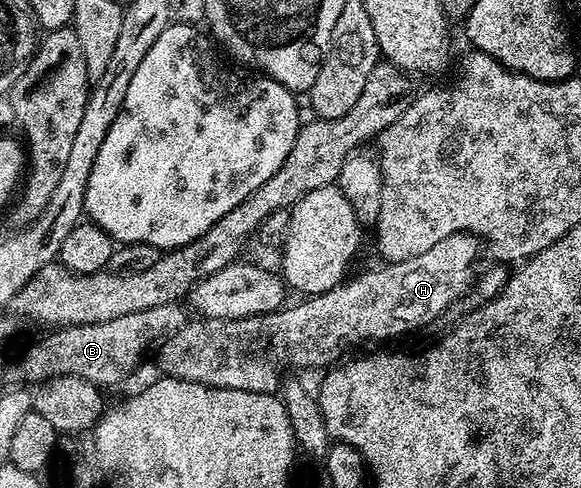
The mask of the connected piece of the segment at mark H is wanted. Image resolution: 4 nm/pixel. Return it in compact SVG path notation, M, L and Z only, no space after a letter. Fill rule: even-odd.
M455 233L442 239L442 243L434 243L430 251L422 251L422 255L414 259L381 264L381 269L368 269L365 273L358 274L353 281L345 280L330 291L300 299L297 305L289 304L277 312L266 313L263 317L242 317L229 321L217 317L189 320L179 331L159 342L155 350L156 365L165 377L177 377L215 389L275 394L276 384L280 381L280 373L276 369L323 370L325 367L335 366L347 349L352 349L363 341L388 341L391 337L412 333L415 329L438 320L451 307L452 301L471 290L478 273L476 260L480 257L480 249L482 253L479 237L472 233Z

